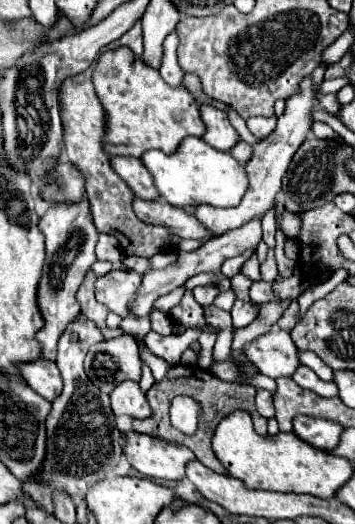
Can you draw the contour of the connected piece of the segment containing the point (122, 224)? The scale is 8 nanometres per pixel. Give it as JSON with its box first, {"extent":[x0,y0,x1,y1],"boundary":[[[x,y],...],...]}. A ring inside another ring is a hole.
{"extent":[59,71,177,255],"boundary":[[[91,71],[77,73],[75,77],[67,77],[59,89],[59,105],[61,105],[61,121],[63,121],[63,141],[67,149],[67,159],[81,169],[87,181],[87,199],[91,205],[93,223],[99,233],[107,233],[119,239],[119,245],[125,255],[153,255],[157,251],[169,249],[177,245],[175,239],[167,229],[153,227],[139,221],[131,209],[133,193],[121,181],[121,177],[111,169],[109,155],[103,151],[101,137],[103,137],[103,107],[93,91]]]}

